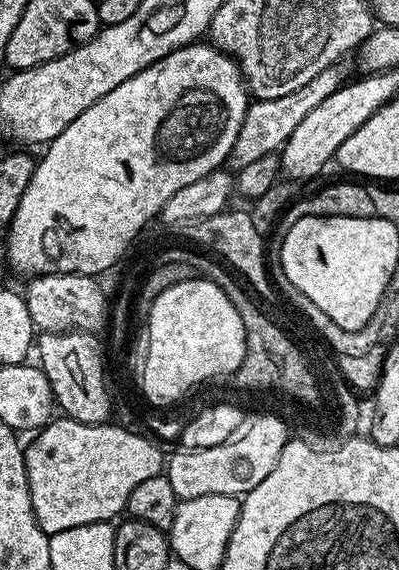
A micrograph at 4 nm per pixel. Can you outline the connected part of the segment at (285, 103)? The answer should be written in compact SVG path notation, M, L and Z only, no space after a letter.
M346 60L333 62L331 66L324 68L324 72L320 72L320 76L312 76L312 80L308 80L308 84L304 84L304 88L300 88L296 92L288 92L288 96L276 96L276 100L251 101L249 109L246 110L244 124L240 128L240 136L236 136L236 144L230 153L229 165L241 168L252 164L252 160L260 160L260 156L281 151L288 136L292 136L292 132L296 132L300 120L304 120L304 116L308 116L308 112L312 112L312 108L316 108L316 104L328 100L328 96L332 96L332 92L336 92L340 87L346 85L351 77L348 63L349 61Z

